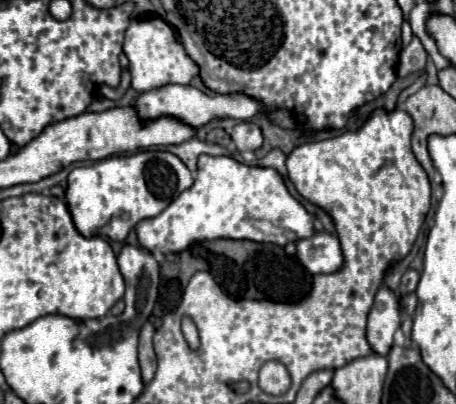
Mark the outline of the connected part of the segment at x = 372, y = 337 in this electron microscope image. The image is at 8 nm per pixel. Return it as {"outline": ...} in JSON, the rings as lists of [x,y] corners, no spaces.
{"outline":[[[382,285],[374,297],[374,305],[368,313],[368,343],[378,355],[388,355],[394,345],[394,333],[400,327],[398,295]]]}

